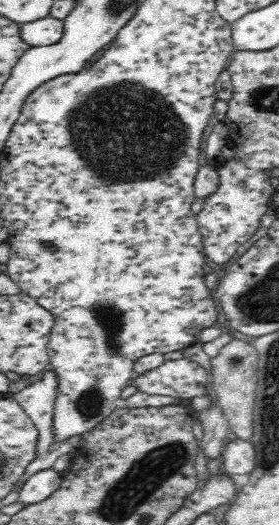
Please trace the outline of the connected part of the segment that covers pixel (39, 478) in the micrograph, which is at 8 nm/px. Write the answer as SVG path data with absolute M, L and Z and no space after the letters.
M51 467L37 471L26 480L26 483L20 489L18 501L23 506L27 506L45 500L59 488L63 478L63 472L57 472Z

